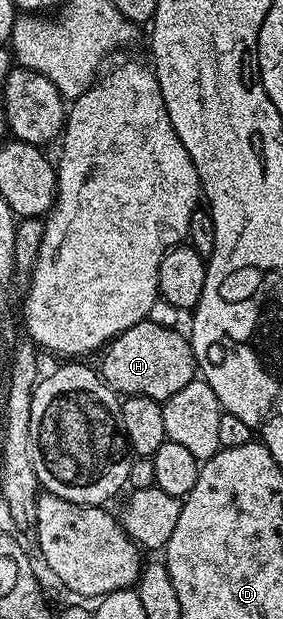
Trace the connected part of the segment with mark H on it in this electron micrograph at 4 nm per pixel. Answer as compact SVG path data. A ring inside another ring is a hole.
M152 320L139 321L113 339L103 350L104 358L98 364L98 372L104 384L118 395L142 395L163 403L178 395L186 383L193 381L198 370L191 340L185 334L183 337L178 330Z

